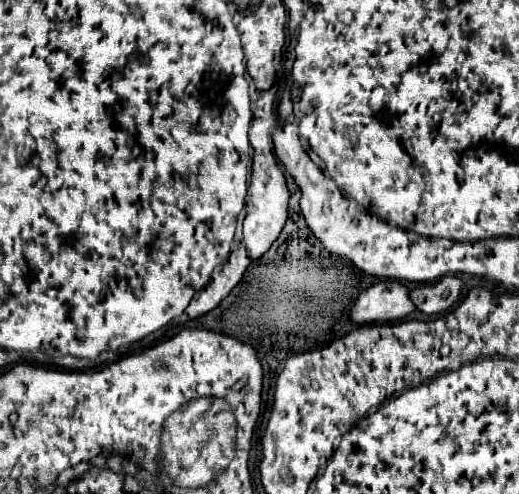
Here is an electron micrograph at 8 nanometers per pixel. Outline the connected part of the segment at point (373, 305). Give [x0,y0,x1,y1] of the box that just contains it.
[351,280,413,324]

